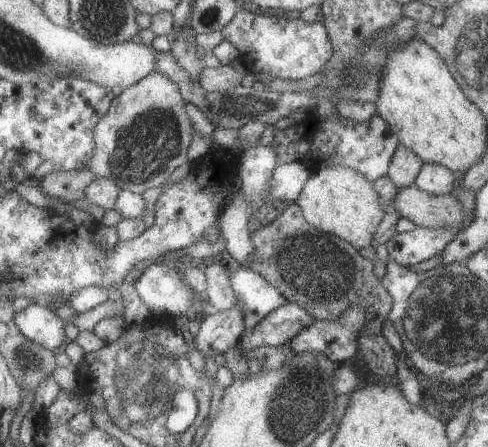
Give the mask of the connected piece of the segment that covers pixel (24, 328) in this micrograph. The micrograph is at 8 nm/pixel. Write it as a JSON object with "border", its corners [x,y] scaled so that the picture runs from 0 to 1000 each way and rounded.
{"border":[[[61,678],[31,705],[31,718],[51,756],[80,767],[100,785],[125,779],[137,761],[135,718],[102,687]]]}

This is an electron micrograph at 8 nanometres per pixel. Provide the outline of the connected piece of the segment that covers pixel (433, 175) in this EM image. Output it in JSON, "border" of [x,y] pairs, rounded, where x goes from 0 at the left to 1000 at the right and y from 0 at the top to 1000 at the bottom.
{"border":[[[873,365],[859,389],[852,416],[887,436],[920,436],[936,421],[936,389],[904,367]]]}

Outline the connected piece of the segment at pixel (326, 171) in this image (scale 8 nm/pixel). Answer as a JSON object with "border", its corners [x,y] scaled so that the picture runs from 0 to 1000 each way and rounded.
{"border":[[[672,367],[664,376],[654,376],[650,385],[641,385],[633,405],[625,412],[621,432],[607,452],[621,465],[625,490],[643,510],[670,523],[695,528],[703,537],[711,537],[711,541],[723,546],[736,559],[738,555],[760,550],[760,541],[768,532],[768,519],[773,519],[777,501],[789,488],[789,461],[781,456],[781,438],[768,425],[762,407],[752,400],[748,389],[740,389],[723,376],[701,369]]]}

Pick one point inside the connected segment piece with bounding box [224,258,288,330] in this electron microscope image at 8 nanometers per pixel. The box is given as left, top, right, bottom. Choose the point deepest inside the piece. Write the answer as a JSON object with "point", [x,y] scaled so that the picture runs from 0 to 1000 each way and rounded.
{"point":[525,662]}

